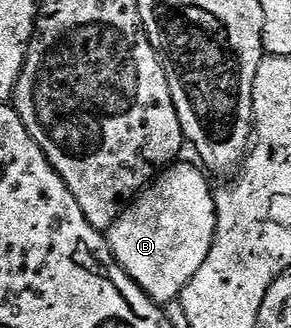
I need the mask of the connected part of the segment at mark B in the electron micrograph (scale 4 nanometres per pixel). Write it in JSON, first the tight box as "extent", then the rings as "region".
{"extent":[106,163,216,306],"region":[[[180,163],[165,168],[125,207],[106,233],[116,263],[161,306],[168,306],[171,300],[173,303],[190,278],[198,274],[216,233],[216,198],[213,185],[208,185],[209,177],[195,163]]]}

